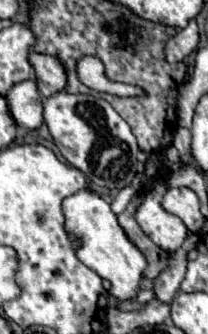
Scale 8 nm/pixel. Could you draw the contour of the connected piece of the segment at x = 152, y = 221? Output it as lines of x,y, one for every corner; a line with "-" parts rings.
154,184
146,196
144,202
138,206
134,218
138,222
138,226
142,228
142,232
162,250
166,252
176,252
182,242
188,236
186,226
180,222
180,218
168,214
166,210
162,210
160,200
166,192
164,184

